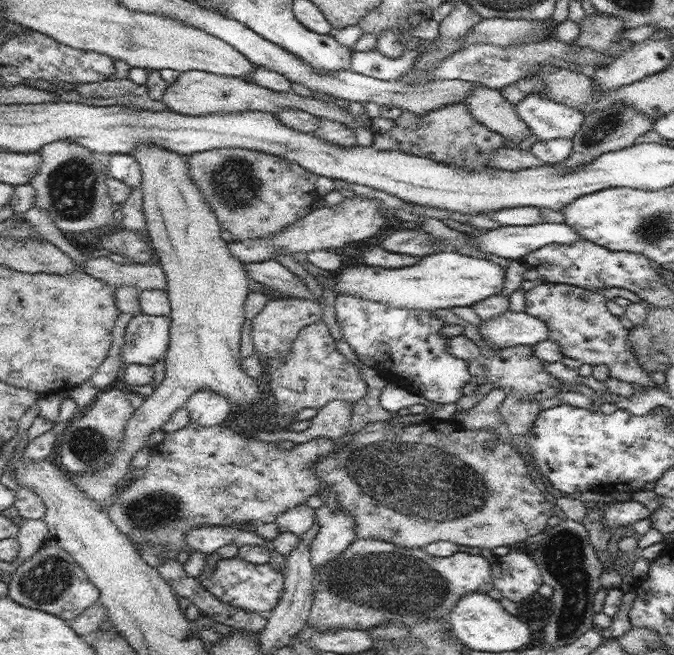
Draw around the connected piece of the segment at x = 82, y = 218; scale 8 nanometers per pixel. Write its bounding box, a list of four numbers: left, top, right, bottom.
[29,140,115,236]

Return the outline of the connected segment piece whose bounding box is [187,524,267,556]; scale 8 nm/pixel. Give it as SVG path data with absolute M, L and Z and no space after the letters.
M197 526L187 534L187 544L189 548L195 548L197 552L203 554L213 554L217 548L225 546L225 544L237 544L237 548L241 546L261 546L265 548L265 542L261 536L257 536L255 532L247 532L247 530L237 530L235 526Z

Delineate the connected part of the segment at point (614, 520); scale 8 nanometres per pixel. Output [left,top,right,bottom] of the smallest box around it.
[603,498,651,534]

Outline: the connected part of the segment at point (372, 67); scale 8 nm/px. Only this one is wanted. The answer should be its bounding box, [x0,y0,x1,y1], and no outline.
[349,46,419,80]

